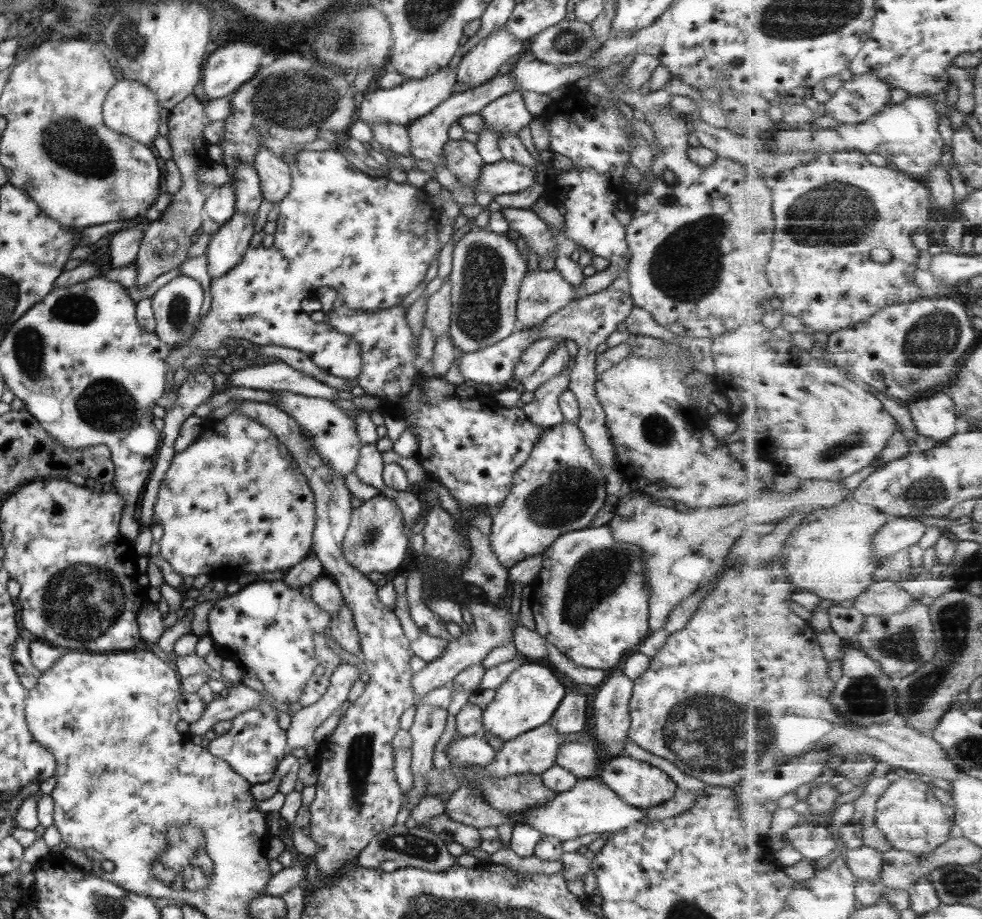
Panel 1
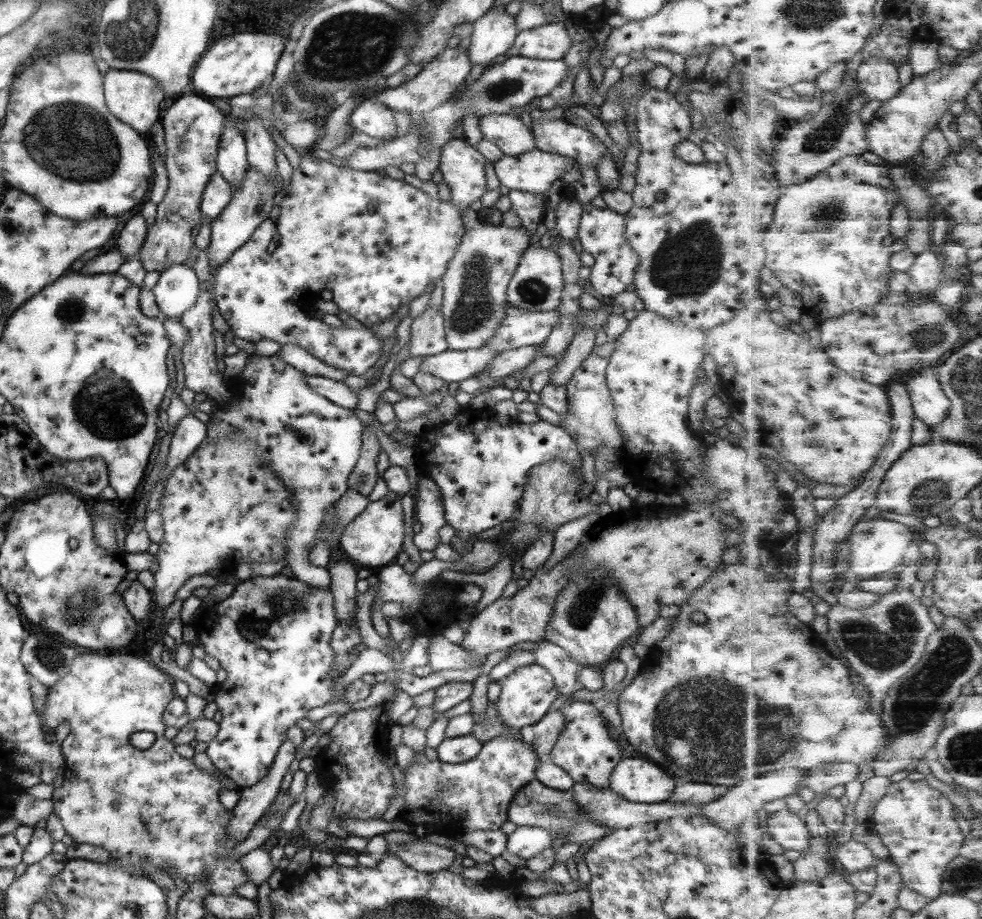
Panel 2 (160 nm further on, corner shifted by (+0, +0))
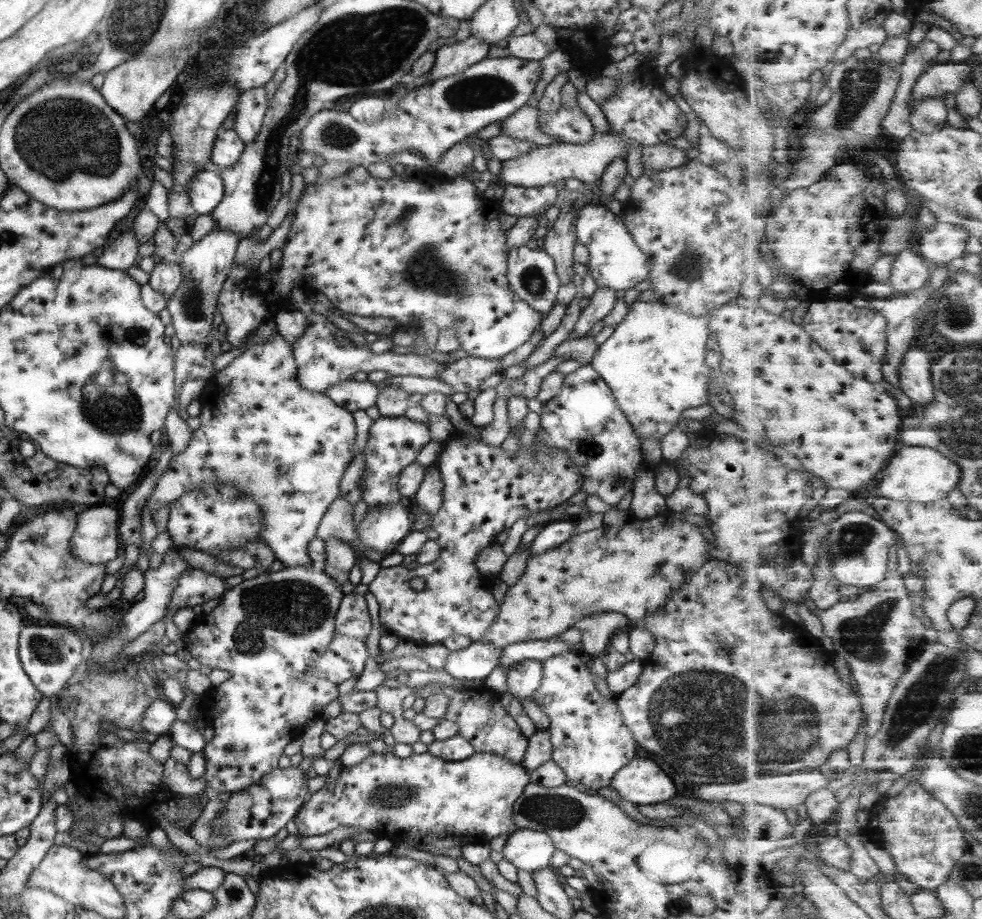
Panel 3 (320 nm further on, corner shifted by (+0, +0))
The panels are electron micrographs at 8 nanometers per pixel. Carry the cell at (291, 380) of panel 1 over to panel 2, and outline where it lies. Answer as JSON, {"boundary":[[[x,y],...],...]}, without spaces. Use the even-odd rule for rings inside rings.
{"boundary":[[[306,375],[310,389],[341,408],[353,410],[357,404],[357,395],[343,381],[335,381],[323,376]]]}

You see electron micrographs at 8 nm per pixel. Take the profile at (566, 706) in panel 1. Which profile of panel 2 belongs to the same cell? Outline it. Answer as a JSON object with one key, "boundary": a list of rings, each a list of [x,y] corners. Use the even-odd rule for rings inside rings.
{"boundary":[[[554,709],[532,724],[533,739],[530,745],[539,763],[549,760],[550,750],[563,730],[563,723],[563,715]]]}

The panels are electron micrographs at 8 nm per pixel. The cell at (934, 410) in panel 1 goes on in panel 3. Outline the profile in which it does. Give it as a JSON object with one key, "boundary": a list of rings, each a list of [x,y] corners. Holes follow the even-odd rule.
{"boundary":[[[912,346],[903,357],[900,372],[900,388],[912,402],[929,406],[936,401],[936,387],[932,381],[932,364],[929,354]]]}

